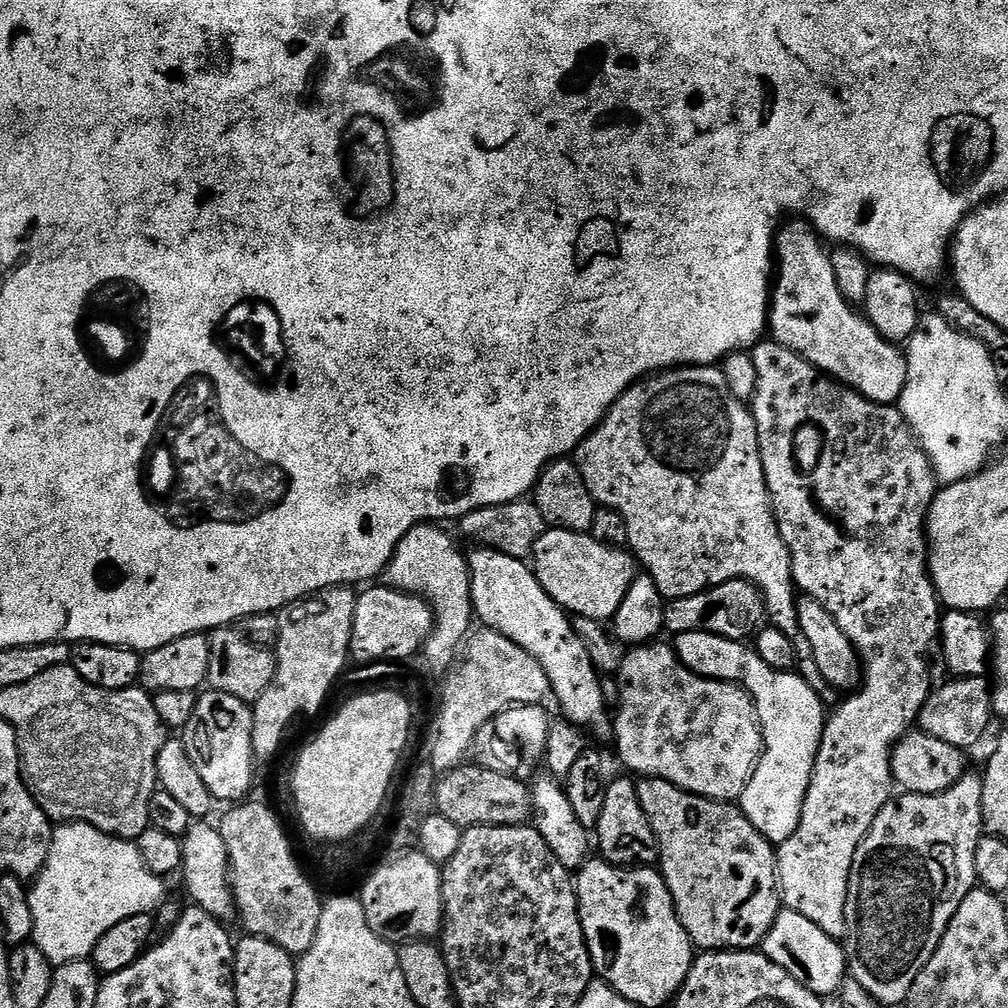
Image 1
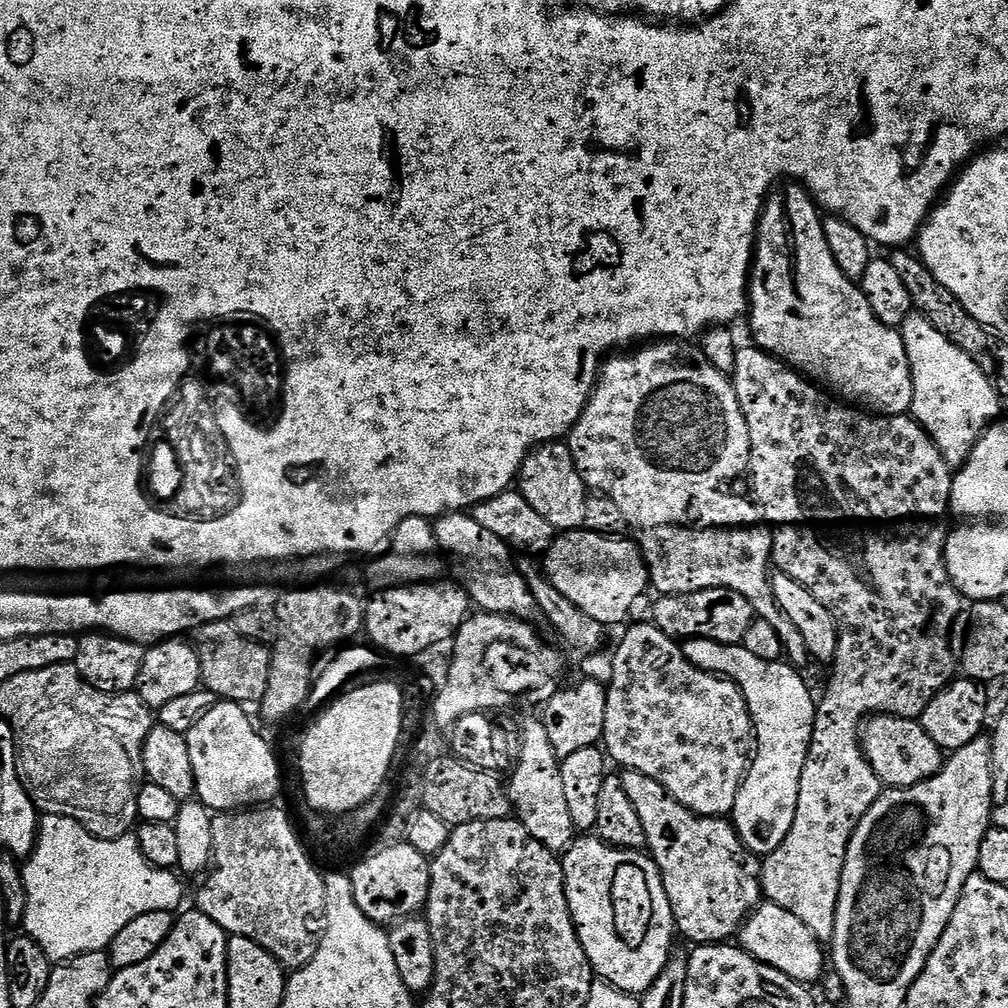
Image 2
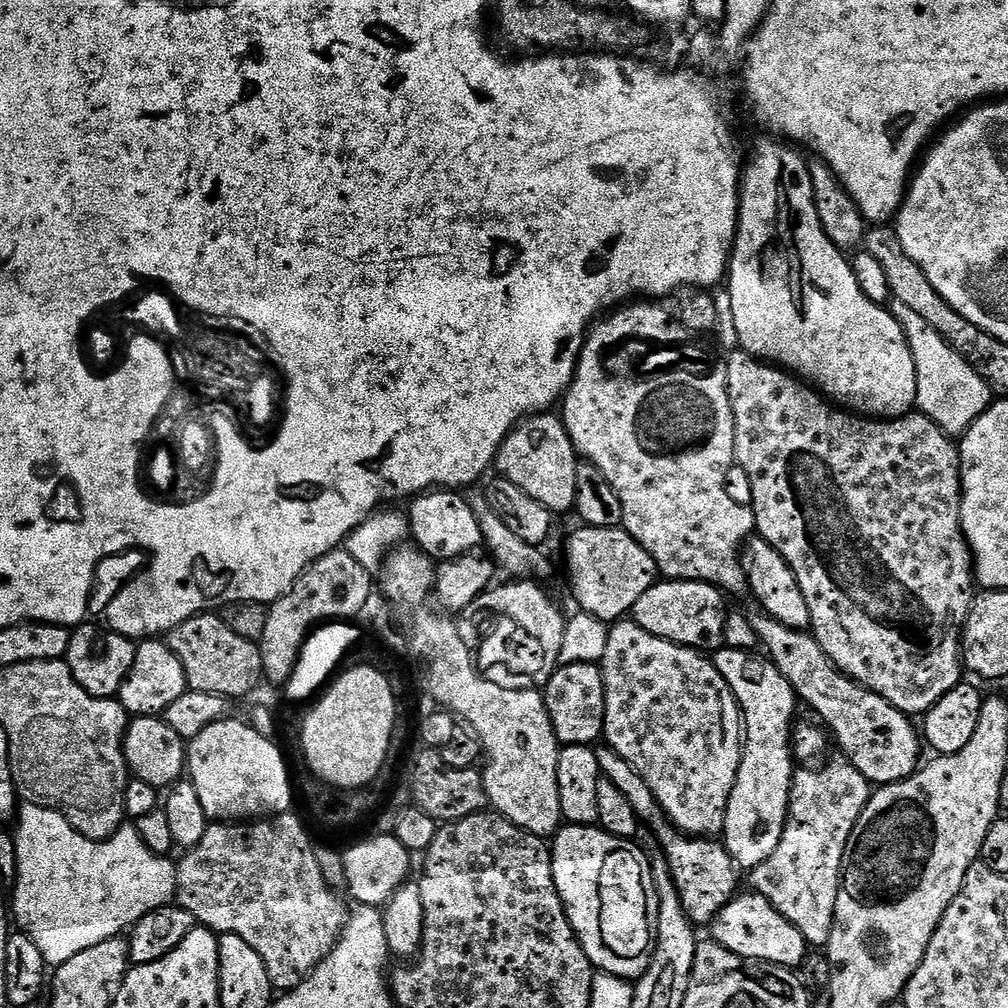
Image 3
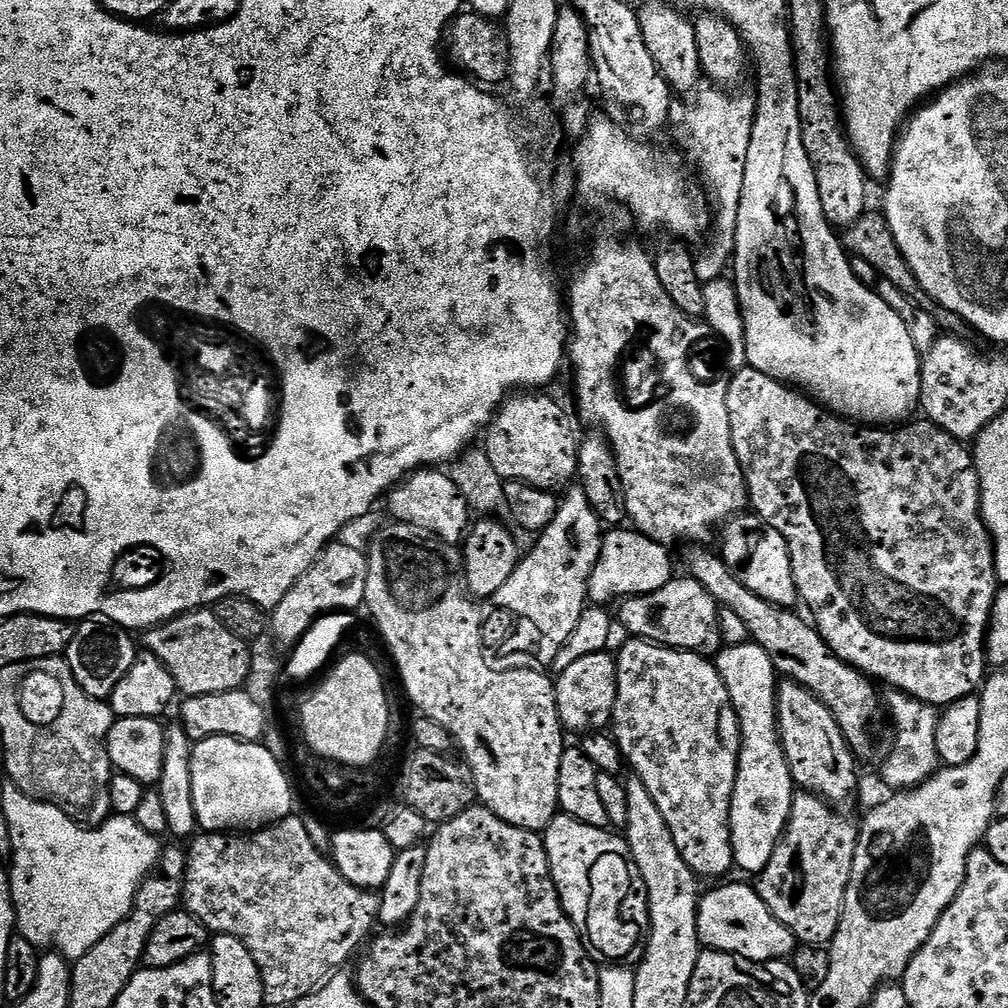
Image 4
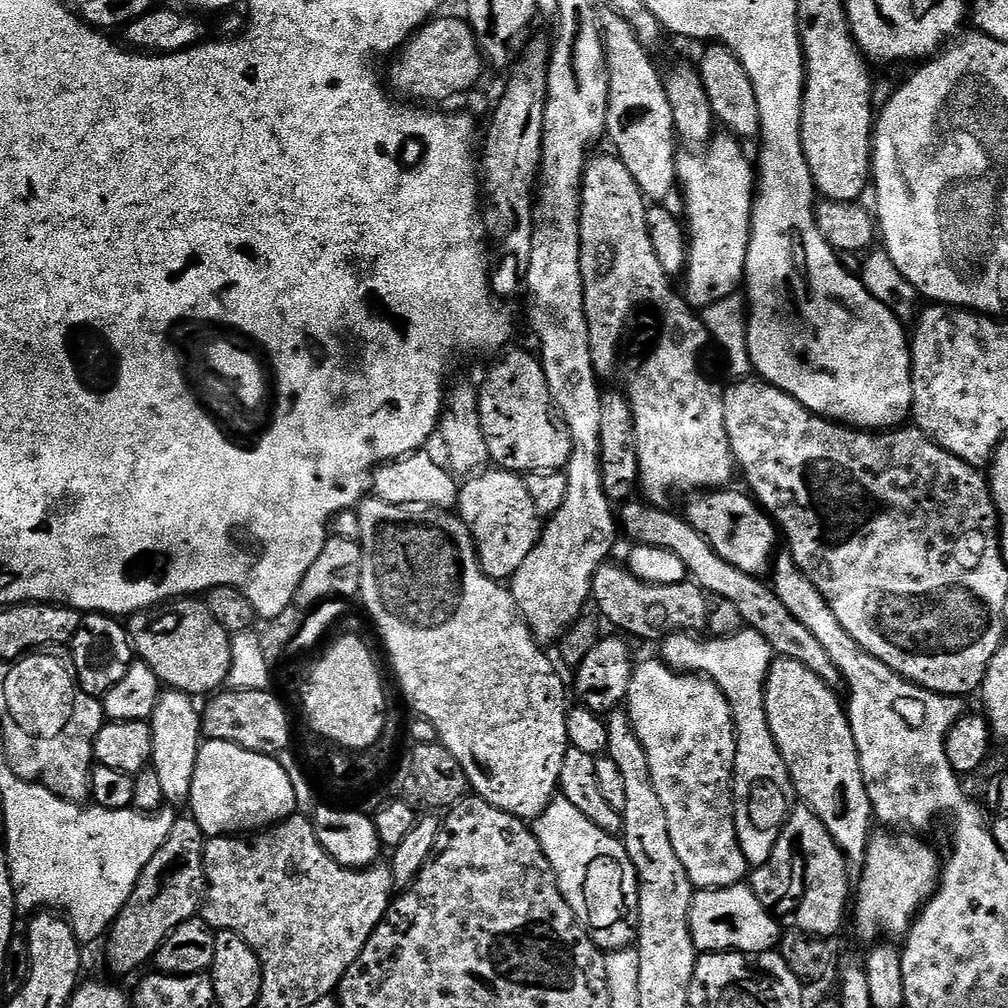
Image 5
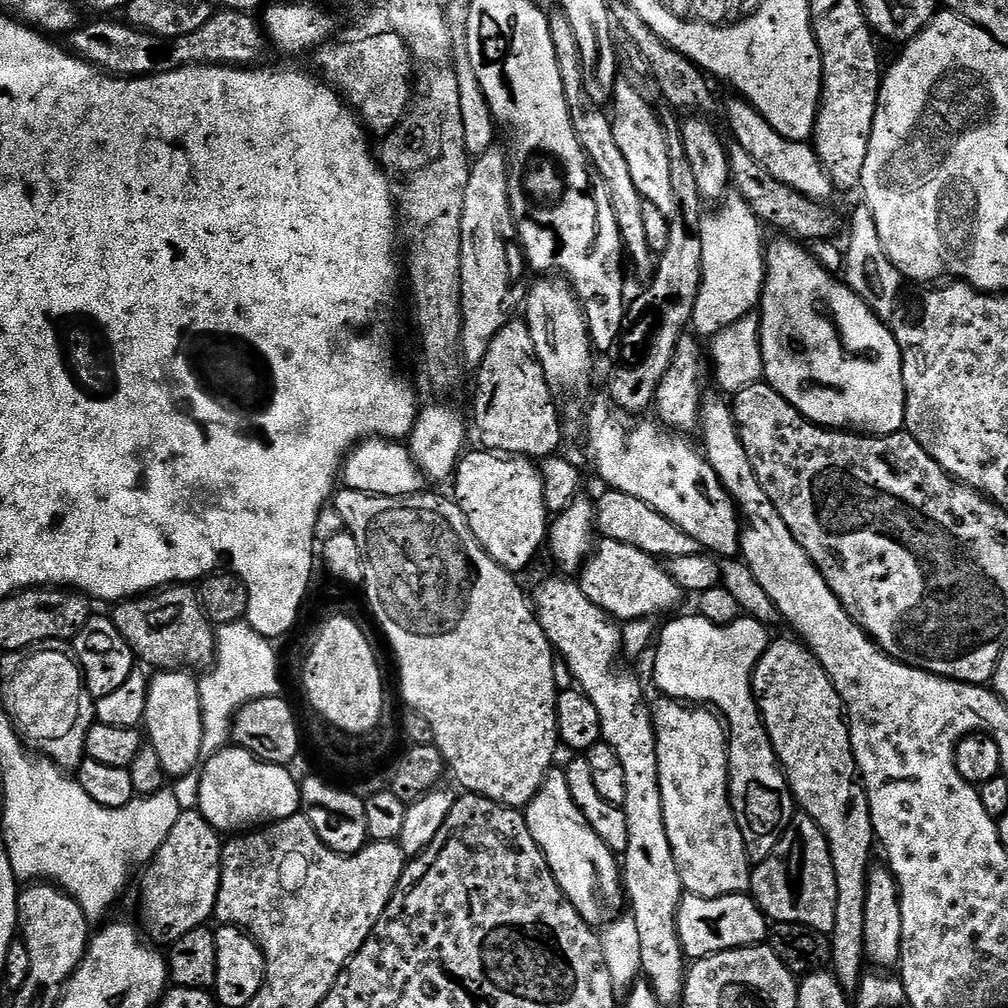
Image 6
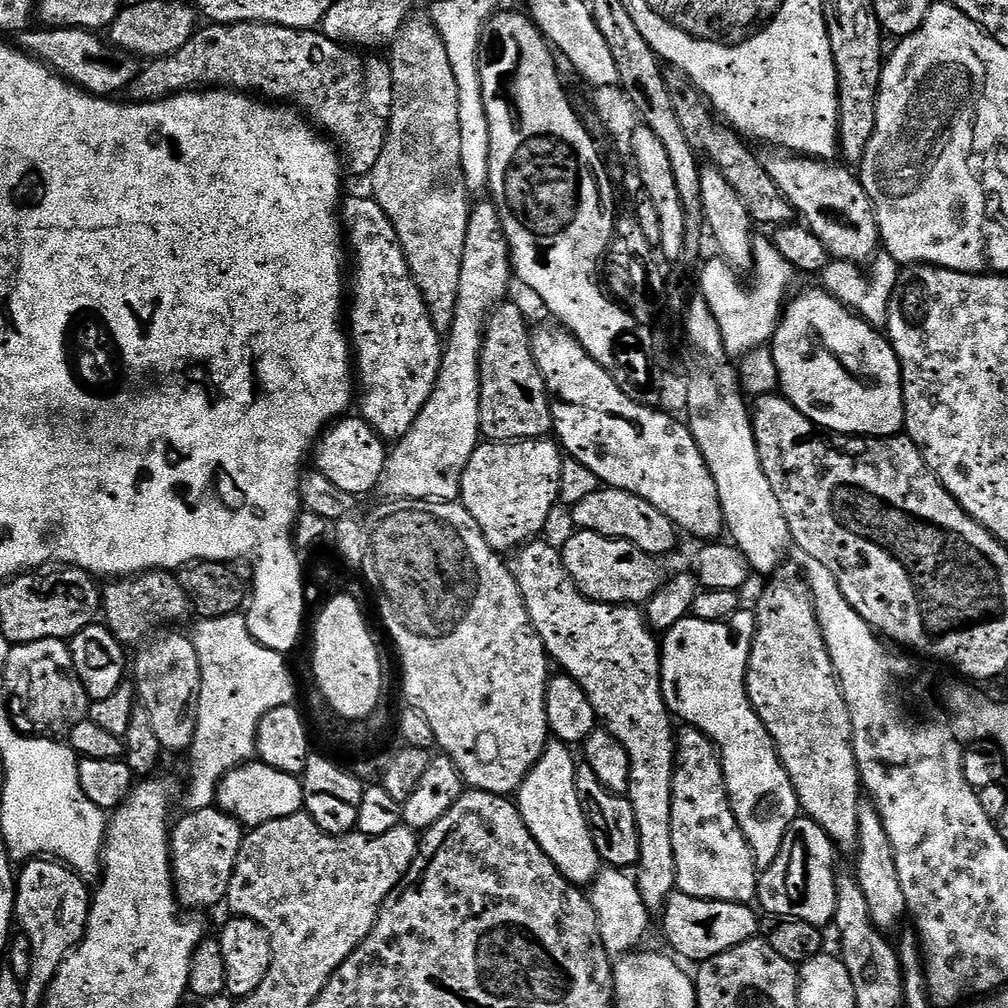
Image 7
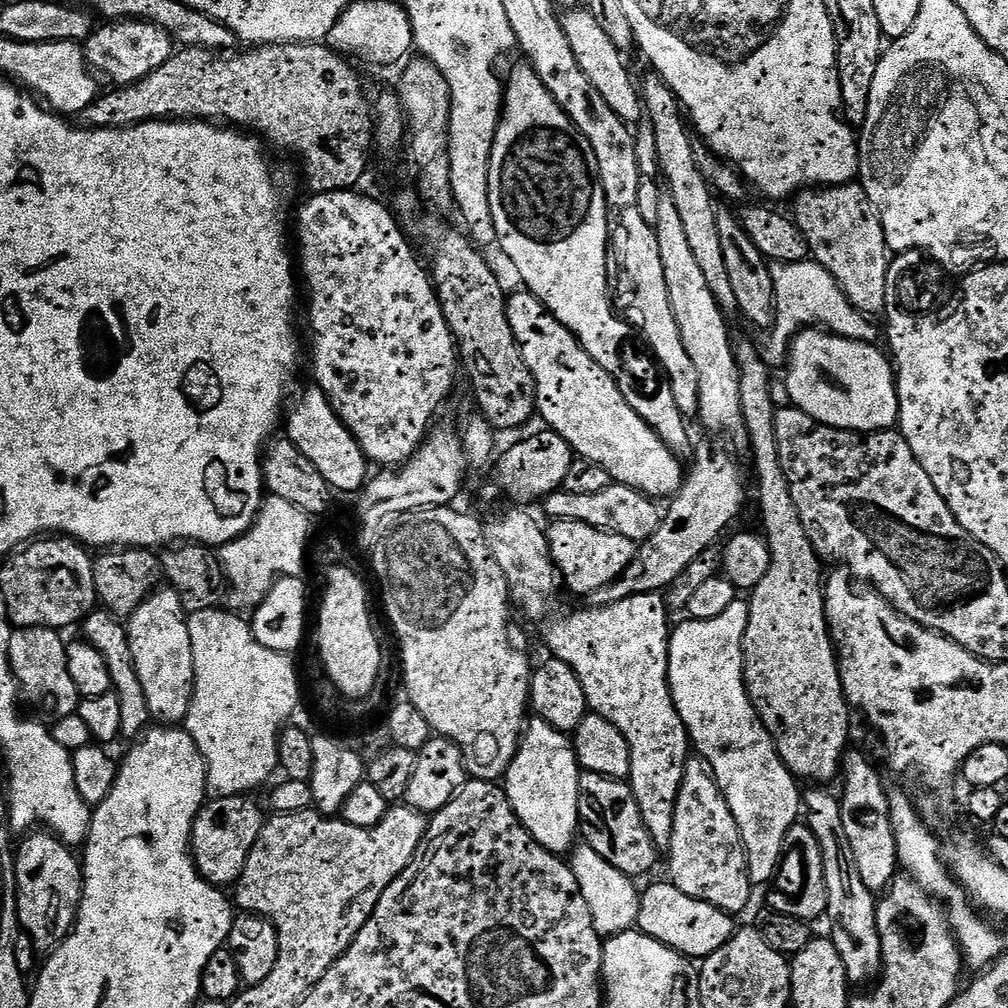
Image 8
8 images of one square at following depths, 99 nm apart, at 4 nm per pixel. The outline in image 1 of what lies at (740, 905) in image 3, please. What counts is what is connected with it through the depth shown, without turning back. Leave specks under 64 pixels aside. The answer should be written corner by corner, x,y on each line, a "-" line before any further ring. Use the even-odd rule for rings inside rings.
789,908
781,910
770,926
762,951
770,958
770,962
782,966
786,974
793,976
798,983
806,986
806,990
821,998
835,997
848,972
848,958
844,954
843,943
826,934
826,930
814,926
810,918
802,918
802,914

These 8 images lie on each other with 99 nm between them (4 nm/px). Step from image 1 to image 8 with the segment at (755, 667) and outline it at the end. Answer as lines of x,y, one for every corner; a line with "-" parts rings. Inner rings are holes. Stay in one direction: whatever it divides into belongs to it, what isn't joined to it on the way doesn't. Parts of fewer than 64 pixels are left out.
737,598
730,602
727,610
718,614
718,618
688,618
685,621
685,624
680,624
677,628
675,625
668,638
668,685
674,698
674,706
686,726
691,747
712,769
712,777
718,782
730,806
730,814
734,814
734,822
738,822
753,885
767,885
780,867
786,834
797,823
799,816
796,815
802,812
802,792
801,789
796,789
797,777
782,762
772,736
748,696
748,685
744,678
744,635
748,621
748,600

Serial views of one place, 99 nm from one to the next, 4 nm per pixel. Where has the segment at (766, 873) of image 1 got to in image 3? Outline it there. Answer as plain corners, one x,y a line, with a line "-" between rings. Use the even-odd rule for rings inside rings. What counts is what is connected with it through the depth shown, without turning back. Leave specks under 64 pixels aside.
607,746
597,747
596,757
603,779
614,782
614,786
618,786
622,794
626,794
630,806
634,806
638,818
646,825
647,831
649,828
656,835
661,848
659,851
668,862
672,880
693,925
711,925
717,914
731,903
738,892
736,883
739,882
741,873
732,855
728,853
723,843
712,838
693,838
669,822
668,816
654,798
650,786
646,786
646,778
642,778
642,774
638,774
638,770
634,770
634,766
630,766
630,762
626,762
626,758
619,756
614,749

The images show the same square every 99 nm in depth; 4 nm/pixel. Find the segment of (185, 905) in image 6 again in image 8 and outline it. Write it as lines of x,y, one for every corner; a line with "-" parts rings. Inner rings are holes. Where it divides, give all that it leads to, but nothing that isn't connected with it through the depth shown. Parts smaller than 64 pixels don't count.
248,794
217,800
209,799
197,811
196,821
190,829
190,856
196,862
199,876
213,886
235,885
246,866
246,858
250,858
250,850
254,850
254,842
258,842
258,834
264,825
266,812
263,812
252,799
253,797

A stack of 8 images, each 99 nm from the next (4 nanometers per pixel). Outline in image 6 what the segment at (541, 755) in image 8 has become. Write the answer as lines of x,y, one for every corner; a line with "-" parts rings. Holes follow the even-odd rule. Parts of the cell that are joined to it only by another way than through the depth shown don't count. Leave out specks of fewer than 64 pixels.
553,770
548,773
540,793
528,803
526,815
534,842
538,842
558,886
574,910
582,914
587,924
603,926
611,923
619,915
618,908
626,902
622,868
617,853
610,851
606,842
594,834
591,826
584,821
582,810
574,806
574,798
570,798
563,771

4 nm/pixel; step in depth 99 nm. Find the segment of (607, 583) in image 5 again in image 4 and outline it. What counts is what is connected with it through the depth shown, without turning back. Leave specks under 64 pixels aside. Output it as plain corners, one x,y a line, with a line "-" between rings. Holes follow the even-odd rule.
673,578
662,590
654,590
650,594
641,596
629,596
619,605
620,622
618,624
628,631
629,637
638,640
648,640
652,644
663,644
666,648
677,648
683,652
696,652
699,656
715,658
719,656
724,639
720,633
721,605
697,580
691,578

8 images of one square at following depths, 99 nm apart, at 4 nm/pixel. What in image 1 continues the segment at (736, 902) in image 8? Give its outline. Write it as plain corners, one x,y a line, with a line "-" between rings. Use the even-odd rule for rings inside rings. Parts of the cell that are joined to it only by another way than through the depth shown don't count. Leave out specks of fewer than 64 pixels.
649,642
625,651
620,671
614,680
620,687
620,705
614,708
616,752
629,773
637,777
657,776
676,788
711,800
739,801
756,768
764,746
756,707
750,694
739,683
707,680
689,670
676,657
671,643

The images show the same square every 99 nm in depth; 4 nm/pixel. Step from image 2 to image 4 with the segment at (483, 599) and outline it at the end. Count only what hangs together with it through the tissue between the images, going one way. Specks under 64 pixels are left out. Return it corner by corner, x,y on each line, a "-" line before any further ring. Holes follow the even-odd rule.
424,466
407,475
395,488
387,493
388,508
392,511
391,519
401,524
413,524
419,528
430,530
439,540
448,544
459,545
465,539
470,528
470,509
466,498
454,486
451,475
447,471
437,470
432,466

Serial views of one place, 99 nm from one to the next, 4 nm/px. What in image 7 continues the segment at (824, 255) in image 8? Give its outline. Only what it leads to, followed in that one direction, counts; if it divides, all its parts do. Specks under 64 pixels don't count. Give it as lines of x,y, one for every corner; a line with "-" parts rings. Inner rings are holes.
783,150
765,152
768,153
759,157
760,165
770,174
774,186
792,203
795,215
821,240
822,246
826,246
829,257
859,265
871,261
878,251
880,231
872,199
861,186
859,175
847,167
839,168
836,162
813,160
811,156
797,156

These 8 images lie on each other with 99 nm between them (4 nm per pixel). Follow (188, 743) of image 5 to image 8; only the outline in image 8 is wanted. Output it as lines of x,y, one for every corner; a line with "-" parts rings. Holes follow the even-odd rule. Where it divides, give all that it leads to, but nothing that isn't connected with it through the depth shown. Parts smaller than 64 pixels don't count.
164,586
147,596
142,606
126,620
134,670
138,670
152,719
160,726
183,725
190,710
196,679
188,617
175,590

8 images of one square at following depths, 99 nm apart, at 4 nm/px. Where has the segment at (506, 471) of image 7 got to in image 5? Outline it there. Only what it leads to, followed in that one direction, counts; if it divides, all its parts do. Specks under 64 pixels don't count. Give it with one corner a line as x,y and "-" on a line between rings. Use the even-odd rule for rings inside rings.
484,470
465,479
458,492
458,515
467,524
468,533
472,535
472,542
476,546
476,555
480,558
482,570
491,580
511,581
518,566
526,562
526,554
530,554
530,550
534,550
534,546
540,540
541,517
536,515
534,504
530,502
530,494
526,494
523,479
515,472

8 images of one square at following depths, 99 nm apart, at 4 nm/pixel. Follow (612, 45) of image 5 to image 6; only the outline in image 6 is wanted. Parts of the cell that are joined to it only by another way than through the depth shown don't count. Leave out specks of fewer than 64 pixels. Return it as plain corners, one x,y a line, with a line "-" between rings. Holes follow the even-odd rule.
631,79
616,81
616,95
610,104
610,119
614,130
614,139
618,141
618,150
626,158
626,166
630,166
630,178
634,178
634,186
638,186
640,195
645,200
654,202
662,214
674,214
674,198
670,183
670,154
666,150
666,134
660,125
657,109
640,93
639,87

